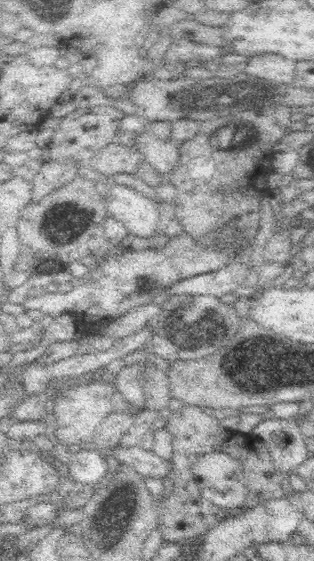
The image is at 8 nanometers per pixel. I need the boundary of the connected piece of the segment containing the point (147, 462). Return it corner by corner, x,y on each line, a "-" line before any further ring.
116,447
115,457
119,459
121,465
127,465
144,478
162,480
165,477
171,477
174,468
171,461
166,461
150,450
139,447

